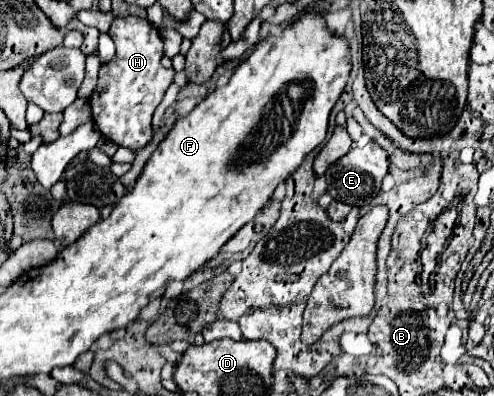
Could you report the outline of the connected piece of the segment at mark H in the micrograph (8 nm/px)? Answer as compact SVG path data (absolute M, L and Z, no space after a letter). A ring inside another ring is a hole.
M118 17L112 21L108 35L116 43L116 55L110 63L100 67L98 85L90 95L92 119L106 141L116 143L118 147L128 147L130 151L138 151L152 139L152 113L174 81L176 71L160 65L162 39L156 27L146 19Z

